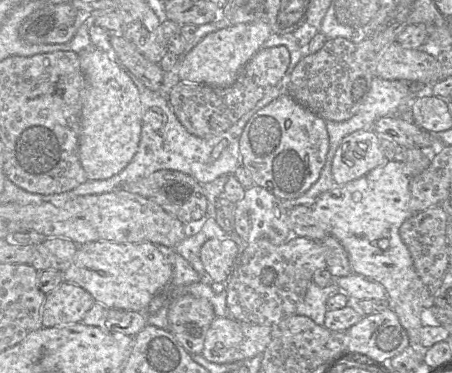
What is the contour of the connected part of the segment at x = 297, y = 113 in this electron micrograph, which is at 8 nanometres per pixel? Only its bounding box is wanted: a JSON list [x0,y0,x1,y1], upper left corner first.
[239,94,329,200]

